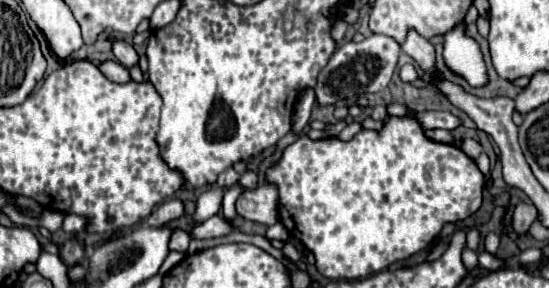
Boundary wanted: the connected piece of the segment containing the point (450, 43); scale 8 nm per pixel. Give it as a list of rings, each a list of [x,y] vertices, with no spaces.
[[[460,22],[452,32],[446,32],[442,46],[442,58],[456,76],[462,76],[472,88],[488,84],[484,54],[480,44],[466,34],[466,22]]]

